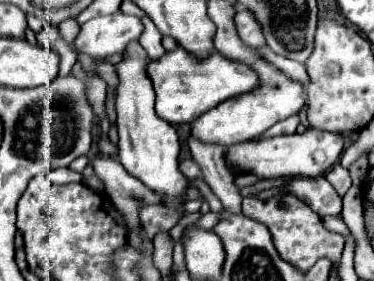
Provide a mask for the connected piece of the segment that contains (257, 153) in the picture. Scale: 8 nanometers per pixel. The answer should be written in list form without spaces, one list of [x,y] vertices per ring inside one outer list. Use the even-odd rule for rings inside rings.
[[[307,130],[303,134],[259,138],[253,142],[241,142],[231,146],[225,154],[225,160],[241,172],[257,174],[259,178],[295,178],[295,176],[321,176],[339,162],[339,156],[345,148],[345,136],[321,130]]]

